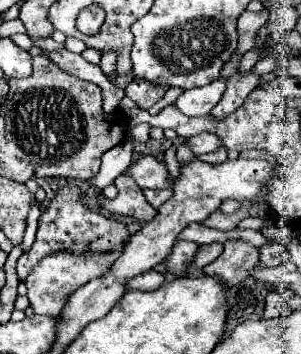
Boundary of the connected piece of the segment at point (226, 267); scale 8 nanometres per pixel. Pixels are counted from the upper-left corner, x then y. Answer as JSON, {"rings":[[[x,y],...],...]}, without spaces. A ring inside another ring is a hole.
{"rings":[[[231,239],[225,243],[225,251],[209,263],[203,273],[205,275],[219,275],[225,277],[225,285],[233,287],[249,275],[249,269],[257,265],[257,247],[243,241]]]}

